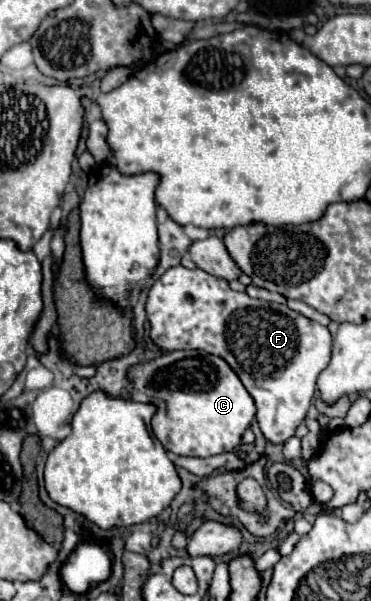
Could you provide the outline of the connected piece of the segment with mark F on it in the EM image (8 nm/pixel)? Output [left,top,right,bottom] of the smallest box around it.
[146,266,332,444]

